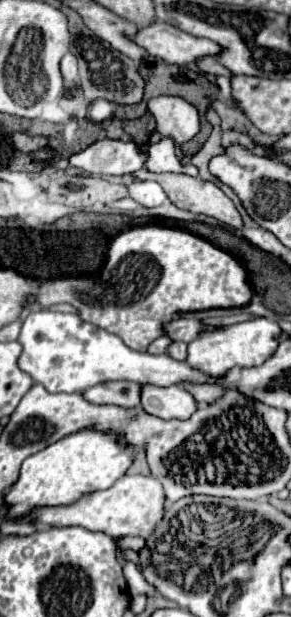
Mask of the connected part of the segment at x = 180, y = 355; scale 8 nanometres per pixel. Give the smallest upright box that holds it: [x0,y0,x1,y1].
[169,341,187,361]

